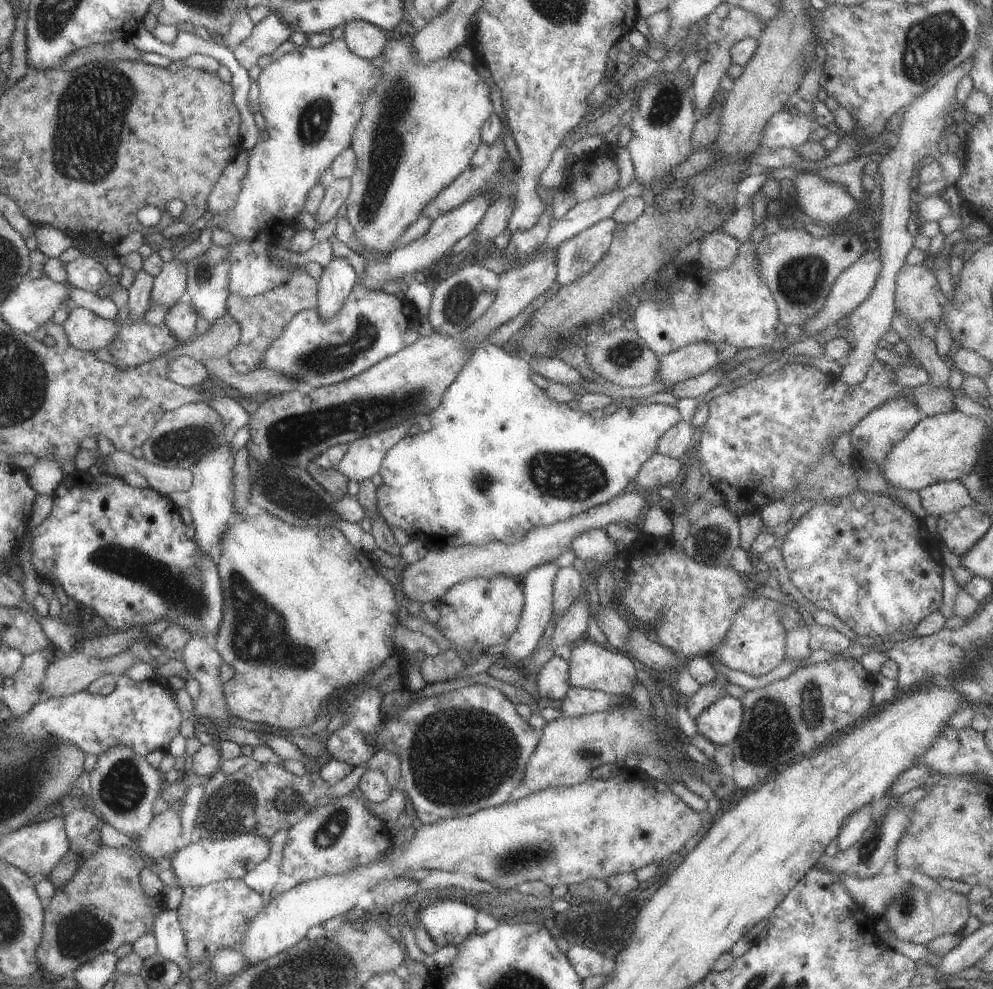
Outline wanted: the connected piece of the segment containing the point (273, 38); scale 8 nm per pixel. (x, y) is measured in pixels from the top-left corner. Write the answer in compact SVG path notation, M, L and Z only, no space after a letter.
M269 14L259 24L255 24L251 34L231 52L235 60L249 72L261 56L271 56L273 50L289 40L291 34L293 30L277 14Z

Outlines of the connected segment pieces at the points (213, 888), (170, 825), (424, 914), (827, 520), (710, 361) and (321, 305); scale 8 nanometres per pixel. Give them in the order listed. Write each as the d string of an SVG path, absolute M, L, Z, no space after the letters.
M223 880L201 888L185 886L183 900L177 908L177 916L185 934L189 960L207 962L209 970L209 958L213 956L213 952L217 948L237 948L245 936L249 920L255 918L267 906L267 900L269 898L253 892L241 880Z
M167 808L151 820L135 844L139 844L143 858L153 862L155 858L171 858L179 850L175 846L177 836L181 836L179 812L175 808Z
M435 900L425 906L419 914L419 922L425 926L429 936L437 942L437 948L445 944L461 944L469 934L475 932L475 914L479 910L471 904L457 900Z
M855 488L853 492L849 492L849 494L845 494L845 496L841 496L841 498L833 498L833 500L815 500L815 504L797 520L797 524L785 534L785 538L783 538L783 544L781 544L781 558L783 558L783 562L779 564L781 568L785 568L785 572L789 574L789 580L791 580L791 584L801 592L801 596L807 600L807 602L811 602L817 610L827 610L829 614L833 614L835 618L839 618L843 624L847 624L855 634L859 634L859 636L871 636L871 638L875 638L875 636L885 636L885 634L893 634L893 632L913 632L915 628L917 628L917 624L919 622L923 622L923 618L927 618L931 612L937 612L939 608L941 608L941 572L943 572L943 556L941 556L941 542L937 542L935 540L935 536L927 530L927 524L925 524L925 518L919 518L919 516L915 516L905 504L901 504L895 496L891 496L891 494L879 494L879 492L867 492L867 490L863 490L863 488Z
M699 342L683 346L659 360L657 370L657 382L675 382L681 384L685 380L703 376L703 372L709 372L719 364L717 358L717 344L711 342Z
M333 256L333 260L329 260L317 278L317 310L321 320L335 316L357 280L347 258Z

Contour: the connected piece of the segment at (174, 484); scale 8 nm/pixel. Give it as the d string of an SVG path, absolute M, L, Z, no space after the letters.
M113 450L111 454L103 456L101 452L89 452L93 454L93 466L99 466L99 474L103 476L117 476L123 478L127 472L137 472L141 474L145 480L149 480L149 490L161 494L161 496L169 496L175 492L187 492L193 484L193 476L191 470L183 470L183 468L161 468L155 464L149 464L147 460L139 460L133 458L131 454L125 452L117 452Z

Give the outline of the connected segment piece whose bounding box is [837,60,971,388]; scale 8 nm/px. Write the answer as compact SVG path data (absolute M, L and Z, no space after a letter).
M965 60L959 64L955 70L951 70L945 78L941 78L933 88L929 88L927 94L921 94L919 100L913 100L911 106L907 106L907 112L903 116L901 128L897 132L897 142L895 146L887 152L887 156L877 162L875 168L881 174L881 206L879 206L879 260L881 260L881 272L875 280L875 288L869 292L869 296L863 300L861 306L857 306L849 316L847 316L847 330L845 330L845 340L849 342L851 350L843 356L841 360L841 372L839 380L847 384L849 388L855 388L859 382L863 382L867 368L871 368L871 362L875 362L875 350L877 346L883 344L883 336L891 328L891 318L895 312L895 278L901 266L905 264L905 256L911 250L913 236L907 232L909 216L911 216L911 204L913 204L913 194L909 190L909 178L915 174L915 168L923 158L935 158L937 156L937 146L943 136L943 132L949 126L949 116L945 114L949 102L955 98L955 84L967 76L971 70L971 60Z

